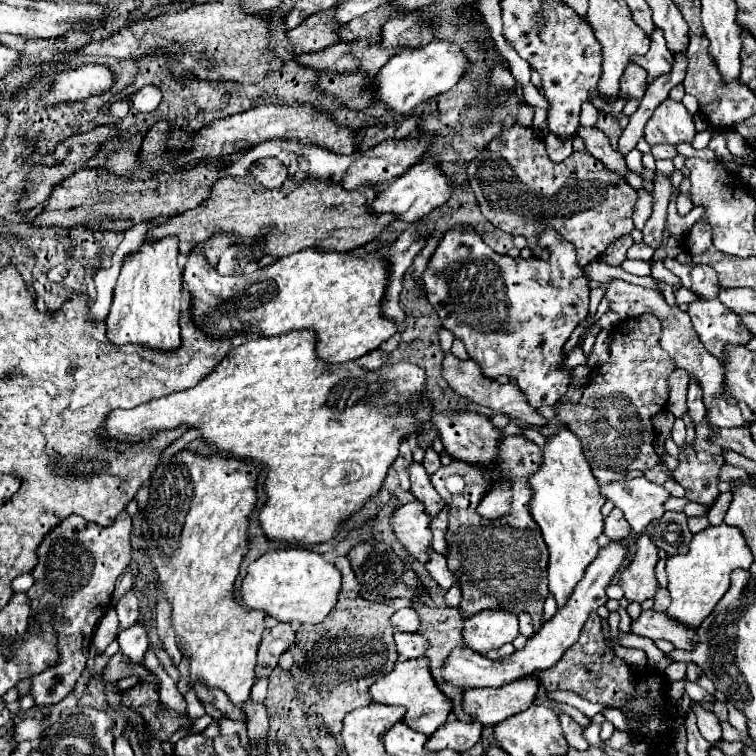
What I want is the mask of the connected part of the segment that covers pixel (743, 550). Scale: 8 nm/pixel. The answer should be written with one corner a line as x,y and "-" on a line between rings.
728,524
708,526
706,530
694,534
690,542
690,550
686,556
668,556
666,572
668,572
668,592
672,604
666,614
686,628
698,628
702,620
714,610
718,600
726,594
730,586
730,572
736,568
750,568
754,556
742,536
742,532

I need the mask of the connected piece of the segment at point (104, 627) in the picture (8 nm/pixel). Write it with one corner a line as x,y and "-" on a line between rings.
110,608
106,612
106,616
100,620
100,624
96,626
92,644
96,648
96,654
102,654
106,650
106,646
118,636
118,618
116,618
116,610

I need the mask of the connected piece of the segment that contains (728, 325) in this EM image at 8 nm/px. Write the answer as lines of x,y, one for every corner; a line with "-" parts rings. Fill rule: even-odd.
720,300
690,302
686,310
692,318
692,326
698,332
702,344
710,354
722,360
724,344
746,344
752,336
740,326
738,316
728,310

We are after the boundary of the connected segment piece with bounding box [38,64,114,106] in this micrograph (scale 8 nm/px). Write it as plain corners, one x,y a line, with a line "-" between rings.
80,66
76,70
64,70
56,76
50,92
42,94
42,106
52,106
58,102
74,102
84,100
94,94
106,92
114,82
114,74
104,66

